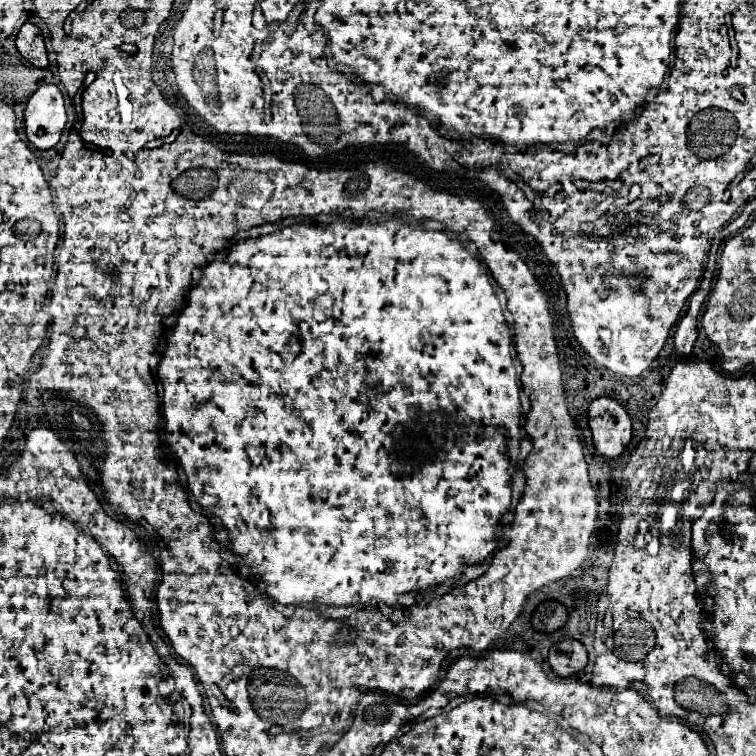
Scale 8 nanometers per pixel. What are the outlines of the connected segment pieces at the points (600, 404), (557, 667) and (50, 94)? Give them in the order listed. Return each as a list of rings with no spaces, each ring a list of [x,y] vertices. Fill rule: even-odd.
[[[599,397],[591,403],[589,427],[595,449],[603,457],[619,457],[631,441],[631,417],[625,407],[611,397]]]
[[[565,639],[551,647],[549,665],[559,677],[577,675],[587,665],[587,651],[579,641]]]
[[[41,85],[23,111],[15,111],[15,127],[24,130],[31,145],[45,151],[57,145],[67,123],[63,95],[57,85]]]

